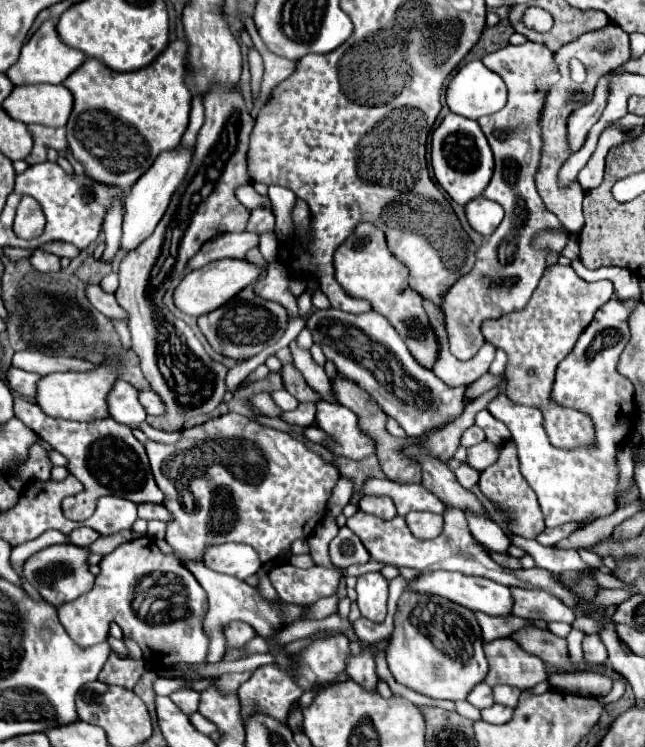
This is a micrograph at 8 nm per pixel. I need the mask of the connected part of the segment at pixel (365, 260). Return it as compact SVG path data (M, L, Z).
M360 223L356 231L346 239L346 243L342 243L334 253L334 271L336 281L350 297L368 301L372 309L384 315L390 321L390 325L398 331L412 357L422 367L434 369L434 363L438 361L438 353L442 347L440 339L434 327L430 325L430 317L424 309L422 297L406 285L408 269L400 261L392 259L392 253L388 251L384 233L380 229L376 229L370 223Z

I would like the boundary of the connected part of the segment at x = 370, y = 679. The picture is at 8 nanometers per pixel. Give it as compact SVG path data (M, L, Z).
M362 651L360 655L352 655L348 659L348 675L354 683L358 683L362 689L376 693L378 687L378 673L374 665L374 657L368 651Z

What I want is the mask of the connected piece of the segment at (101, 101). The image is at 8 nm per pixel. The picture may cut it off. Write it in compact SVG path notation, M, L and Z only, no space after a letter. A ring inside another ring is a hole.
M176 39L140 71L116 73L94 59L86 59L62 83L74 97L74 107L66 123L68 145L92 181L128 191L162 151L178 147L188 127L192 99L184 85L184 57L186 43ZM84 147L102 165L84 165Z

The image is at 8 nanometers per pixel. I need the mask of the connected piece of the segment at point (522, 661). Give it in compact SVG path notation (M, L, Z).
M508 637L490 643L484 641L484 653L490 665L484 683L490 687L506 683L518 689L530 689L548 677L546 665Z

